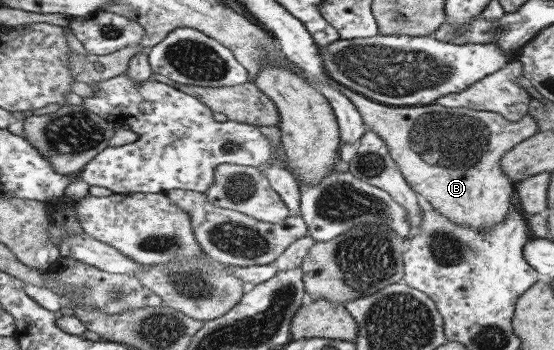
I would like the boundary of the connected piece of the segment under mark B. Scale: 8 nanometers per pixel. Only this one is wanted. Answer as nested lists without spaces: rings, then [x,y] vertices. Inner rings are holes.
[[[332,82],[360,112],[364,125],[379,135],[387,145],[390,157],[397,163],[408,185],[418,197],[427,201],[440,215],[456,225],[464,225],[478,231],[489,231],[502,223],[512,208],[514,181],[500,167],[500,158],[521,141],[538,133],[538,124],[526,114],[520,121],[508,121],[503,115],[493,111],[476,111],[466,107],[444,107],[443,105],[387,106],[376,103],[364,95],[345,88],[343,84]]]

